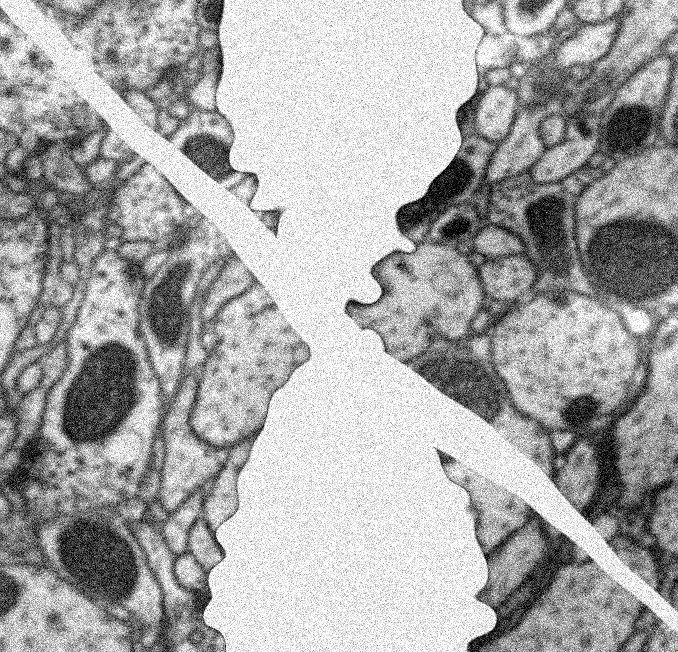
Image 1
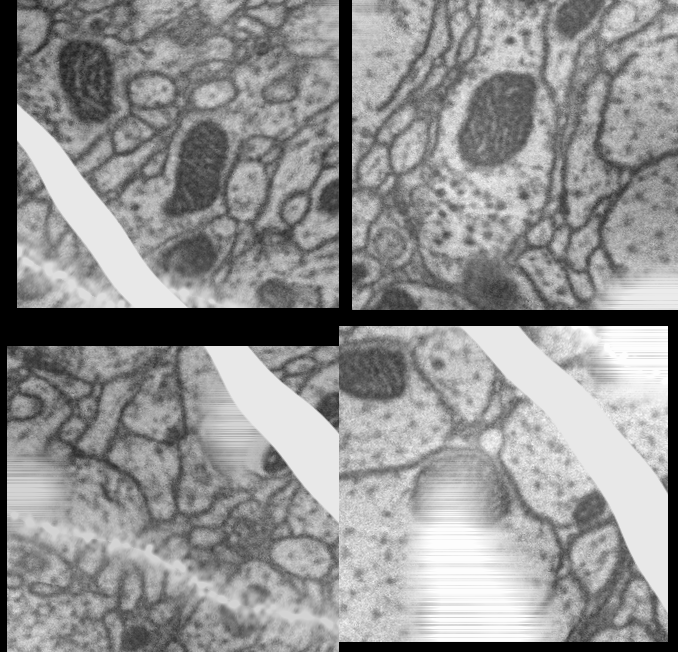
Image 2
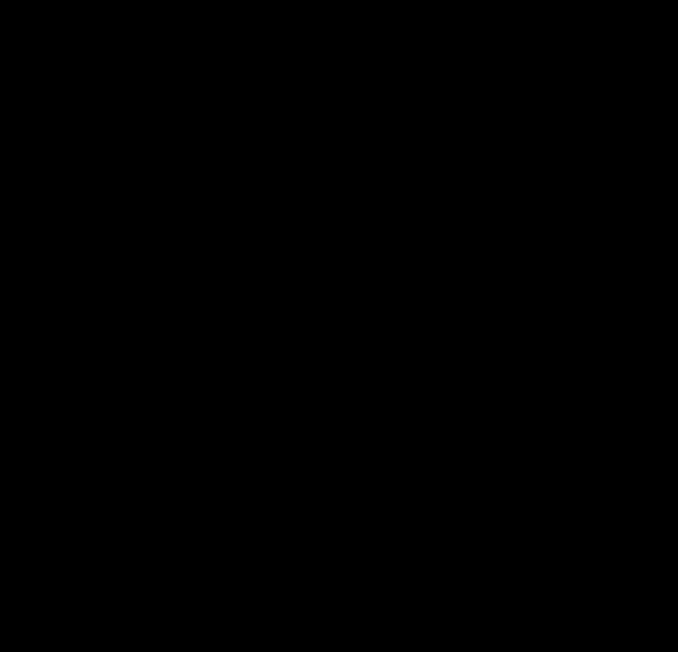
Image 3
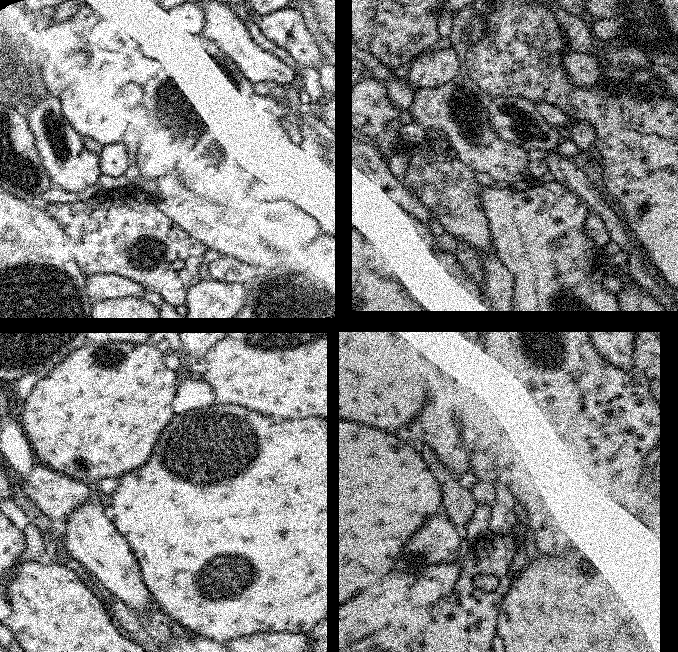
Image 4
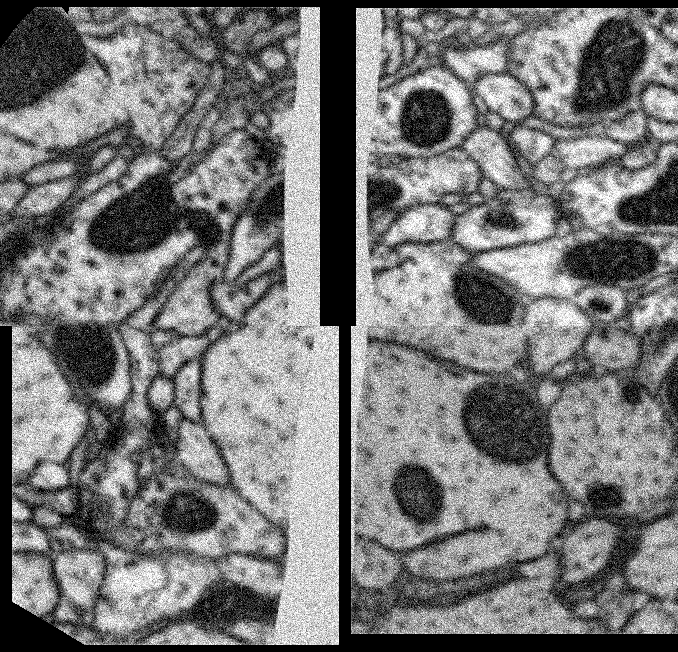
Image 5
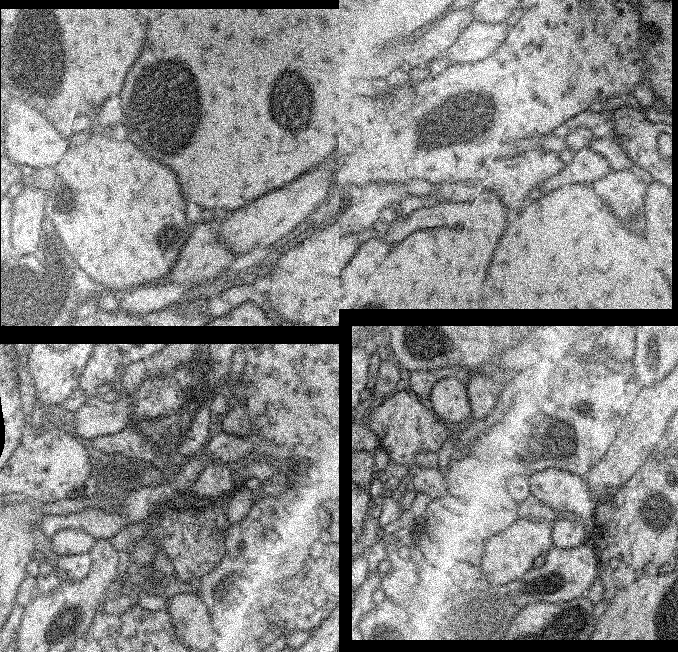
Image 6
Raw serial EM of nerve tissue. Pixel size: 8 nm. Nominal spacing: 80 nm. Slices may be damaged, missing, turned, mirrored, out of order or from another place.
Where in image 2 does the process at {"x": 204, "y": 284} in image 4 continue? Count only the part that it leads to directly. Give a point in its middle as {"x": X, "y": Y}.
{"x": 464, "y": 371}

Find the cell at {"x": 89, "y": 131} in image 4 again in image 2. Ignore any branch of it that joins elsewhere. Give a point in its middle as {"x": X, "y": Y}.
{"x": 301, "y": 164}

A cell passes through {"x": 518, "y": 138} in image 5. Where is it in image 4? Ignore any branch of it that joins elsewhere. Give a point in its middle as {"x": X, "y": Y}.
{"x": 366, "y": 107}

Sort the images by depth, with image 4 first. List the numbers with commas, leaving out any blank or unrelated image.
4, 6, 2, 5, 1

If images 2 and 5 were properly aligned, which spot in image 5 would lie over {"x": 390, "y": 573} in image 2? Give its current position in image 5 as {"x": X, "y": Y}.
{"x": 397, "y": 422}

